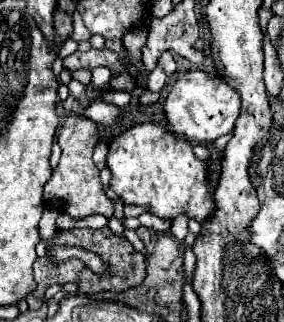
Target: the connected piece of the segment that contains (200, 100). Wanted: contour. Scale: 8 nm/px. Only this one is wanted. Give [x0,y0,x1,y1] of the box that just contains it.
[163,70,239,144]

